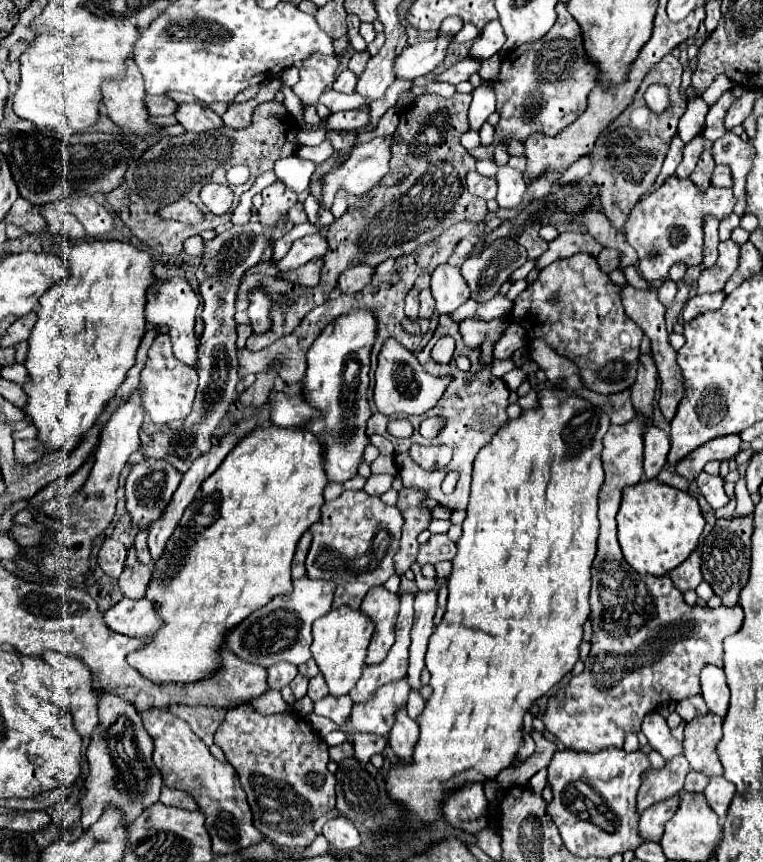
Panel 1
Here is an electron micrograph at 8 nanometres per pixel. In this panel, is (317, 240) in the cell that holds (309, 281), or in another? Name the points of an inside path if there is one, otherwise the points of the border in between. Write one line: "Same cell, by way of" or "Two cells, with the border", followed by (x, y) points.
Two cells, with the border (278, 273), (294, 271), (295, 269), (302, 267), (303, 265), (305, 265), (305, 263), (308, 263), (309, 261), (324, 257)

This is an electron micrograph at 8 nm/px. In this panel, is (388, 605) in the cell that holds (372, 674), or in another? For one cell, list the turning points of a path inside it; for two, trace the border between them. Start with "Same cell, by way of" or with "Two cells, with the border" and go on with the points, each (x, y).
Two cells, with the border (366, 664), (372, 665), (384, 661), (389, 649), (395, 643), (396, 622), (400, 611), (401, 594)

